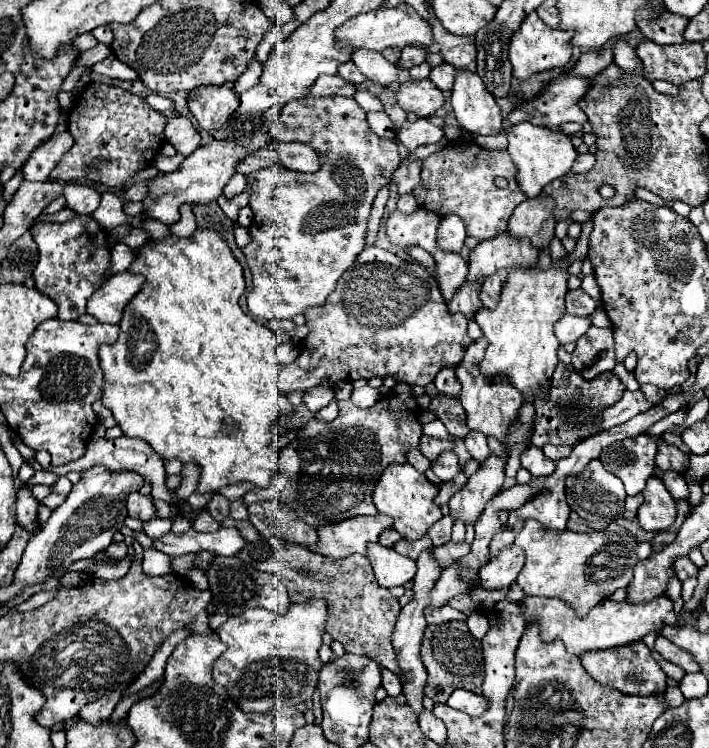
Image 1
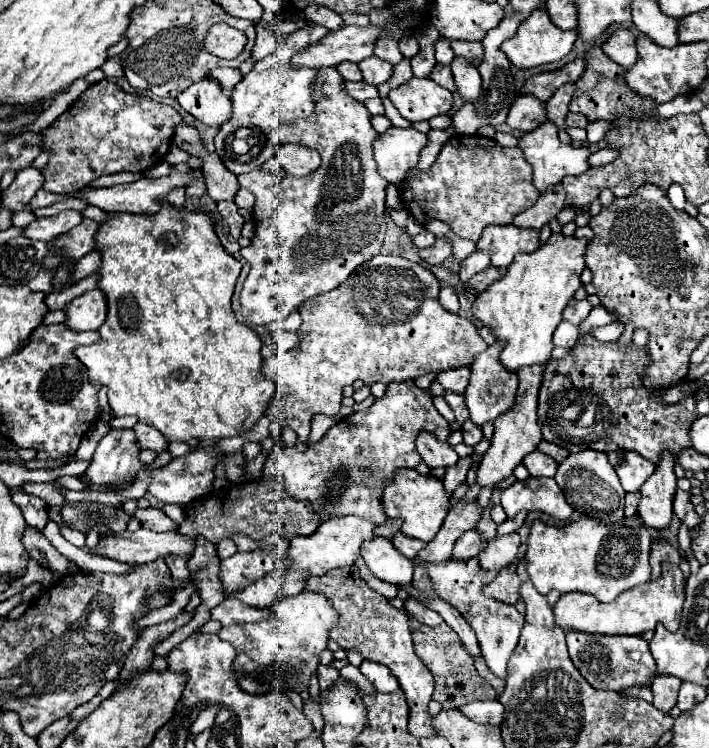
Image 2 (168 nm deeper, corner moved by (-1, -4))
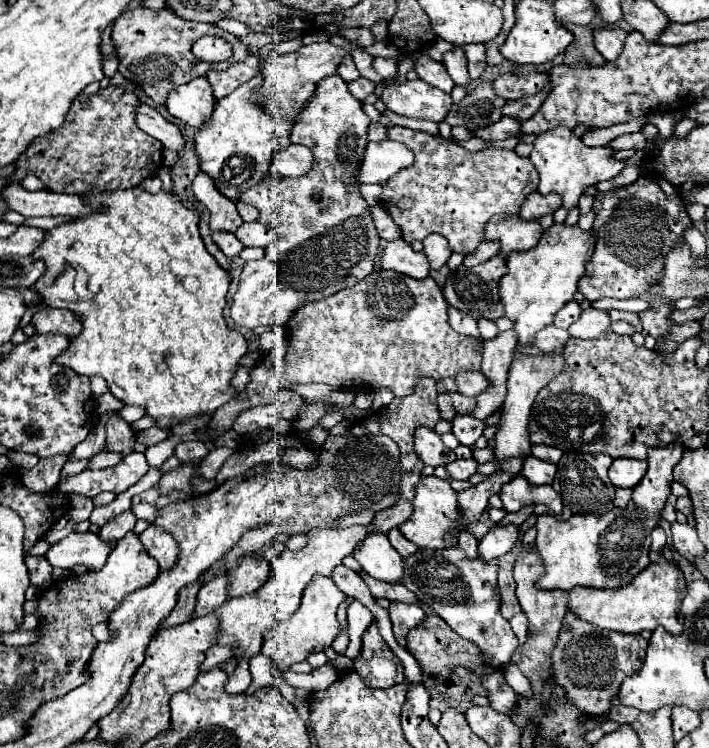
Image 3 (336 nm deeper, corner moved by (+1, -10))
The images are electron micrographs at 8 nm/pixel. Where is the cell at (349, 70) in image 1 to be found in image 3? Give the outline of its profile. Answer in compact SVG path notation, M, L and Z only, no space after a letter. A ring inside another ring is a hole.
M346 57L346 59L342 61L342 65L338 67L338 75L340 75L344 81L348 81L348 83L360 77L360 73L358 73L358 69L356 69L352 57Z

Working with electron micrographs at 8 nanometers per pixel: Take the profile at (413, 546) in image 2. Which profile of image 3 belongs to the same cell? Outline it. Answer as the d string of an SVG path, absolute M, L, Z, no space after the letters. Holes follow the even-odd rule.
M398 529L390 531L390 533L388 533L388 539L390 539L392 547L394 547L402 557L410 557L410 555L414 555L414 553L418 551L418 547L416 547L412 541L408 541Z

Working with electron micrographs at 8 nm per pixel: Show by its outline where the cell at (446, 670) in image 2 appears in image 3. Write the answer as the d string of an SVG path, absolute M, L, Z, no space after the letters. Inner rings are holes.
M436 615L426 617L422 621L422 627L410 631L406 639L406 649L414 655L422 669L422 683L430 691L430 707L440 709L442 713L446 709L456 709L464 713L472 707L474 695L488 695L480 683L480 675L490 671L490 665L484 661L478 647L456 635L444 619Z

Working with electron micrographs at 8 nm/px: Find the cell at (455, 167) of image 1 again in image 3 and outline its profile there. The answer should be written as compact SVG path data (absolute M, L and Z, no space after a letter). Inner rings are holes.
M398 125L388 129L388 137L404 141L416 155L412 167L384 183L382 193L382 205L400 225L406 243L440 233L448 239L452 251L468 255L482 243L482 231L494 215L518 215L524 199L538 187L534 165L528 157L518 157L514 151L484 149L472 153L454 141Z

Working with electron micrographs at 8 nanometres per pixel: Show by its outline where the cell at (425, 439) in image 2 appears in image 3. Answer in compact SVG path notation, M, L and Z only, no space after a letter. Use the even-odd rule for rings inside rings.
M420 427L414 435L414 449L416 449L416 455L422 459L424 465L432 465L432 467L438 467L438 465L448 465L456 459L454 451L450 451L440 435L432 429L426 429L426 427Z

